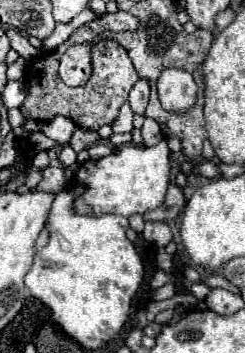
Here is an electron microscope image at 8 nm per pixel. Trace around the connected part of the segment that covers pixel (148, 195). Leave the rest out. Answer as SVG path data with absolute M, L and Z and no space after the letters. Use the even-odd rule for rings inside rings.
M164 139L154 147L122 145L104 159L90 159L80 165L78 175L74 175L74 181L84 185L86 193L74 201L74 209L84 215L144 215L146 211L158 209L164 203L170 185L170 169L170 149Z

